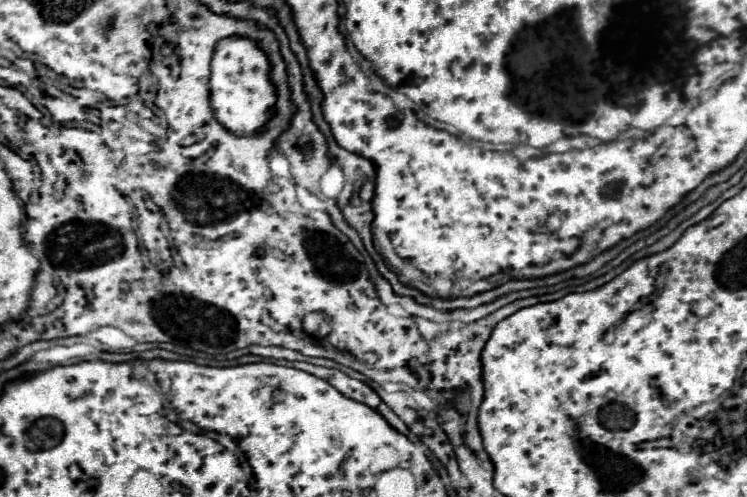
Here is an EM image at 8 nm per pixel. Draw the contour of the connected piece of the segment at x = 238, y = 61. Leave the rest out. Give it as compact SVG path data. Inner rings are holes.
M224 38L218 42L212 60L210 96L218 122L230 132L240 136L254 134L270 118L276 94L274 86L268 80L268 70L268 60L254 42L244 38Z

